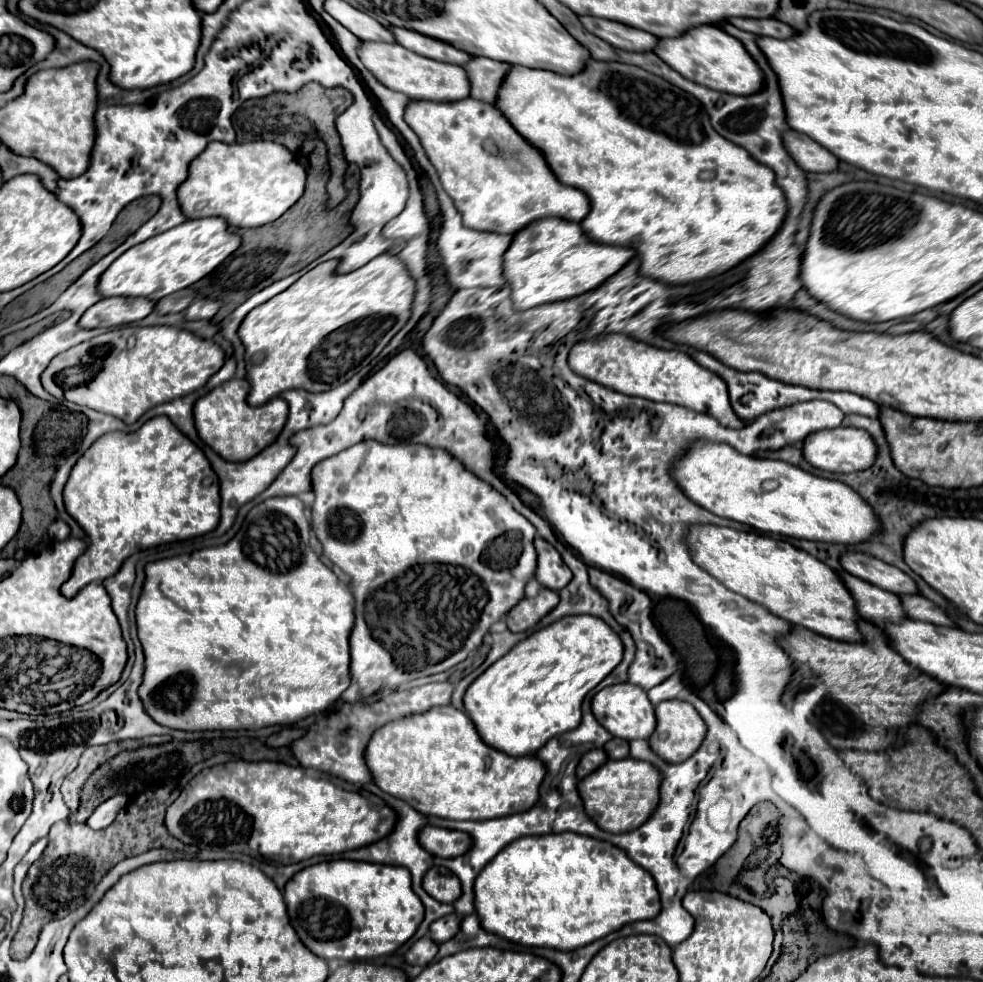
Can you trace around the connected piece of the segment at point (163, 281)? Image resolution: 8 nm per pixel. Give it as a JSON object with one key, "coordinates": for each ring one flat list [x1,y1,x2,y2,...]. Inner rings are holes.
{"coordinates":[[201,218,201,220,185,220,183,224,153,236,127,252,123,252,103,274,99,280,99,294,107,296,133,296,133,298,149,298,153,302,191,286,193,282,207,276,213,268,217,268,231,252,235,252,241,244,241,238,229,232,227,222,223,218]]}

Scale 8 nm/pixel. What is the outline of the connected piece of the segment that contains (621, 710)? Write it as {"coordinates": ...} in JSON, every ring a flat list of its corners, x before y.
{"coordinates":[[629,682,613,684,613,686,607,686,607,688,599,690,593,696,591,710,593,710,595,718,597,718,597,722,611,736,617,736,617,738,625,738,625,740,649,738,651,732,655,730,655,710,653,710,653,704,649,702,645,690,641,690,639,686,629,684]]}

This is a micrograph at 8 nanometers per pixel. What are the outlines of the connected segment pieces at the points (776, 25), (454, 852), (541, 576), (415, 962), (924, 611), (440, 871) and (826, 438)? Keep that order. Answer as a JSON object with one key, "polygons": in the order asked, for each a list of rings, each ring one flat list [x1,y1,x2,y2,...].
{"polygons":[[[727,18,729,24,735,28,753,32,757,36,771,36,771,38,791,38,795,30,775,18]],[[423,826,419,830,419,844,439,858,453,858,471,846,471,838,465,832,445,830,437,826]],[[535,536,535,548,537,548,537,572,535,578,543,588,549,590,561,590,571,580,571,570,561,560,559,552,549,546,541,536]],[[425,936,411,946,411,950,405,954,405,962,411,966,427,966,435,958,437,950,439,946]],[[903,594,899,596,901,606,905,610,905,614,913,620,923,620,923,622,931,622,937,626,953,626,953,622,947,618,947,614,937,608,931,600,919,596,919,594]],[[433,866,423,876,423,888,425,892,445,904,453,904,461,896,461,882,459,878,443,866]],[[839,426,839,428,819,430,819,432,809,434,809,438,805,438,805,442,803,442,803,456,811,466,825,470,825,472,837,472,837,474,859,472,859,470,869,468,875,462,877,446,869,432,865,432,861,428]]]}

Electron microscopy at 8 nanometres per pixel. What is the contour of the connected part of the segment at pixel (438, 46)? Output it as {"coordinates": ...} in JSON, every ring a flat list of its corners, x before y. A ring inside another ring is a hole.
{"coordinates":[[389,26,389,30,393,30,393,38,399,46,405,46,411,52,417,52,425,58,439,60,439,62,451,62,451,64,465,64,471,58,471,54,457,50,457,48,453,48,441,40,429,38,425,34,405,30,405,28,393,28,393,26]]}

